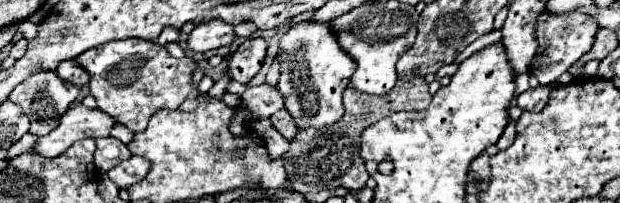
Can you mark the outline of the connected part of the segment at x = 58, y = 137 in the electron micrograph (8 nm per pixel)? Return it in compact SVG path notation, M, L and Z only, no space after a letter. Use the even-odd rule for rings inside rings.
M76 105L70 111L66 111L66 115L62 115L62 121L54 129L54 133L48 133L36 141L32 151L52 159L56 155L62 155L70 145L74 145L80 139L108 137L112 125L114 119L110 119L110 115L106 115L104 111Z

